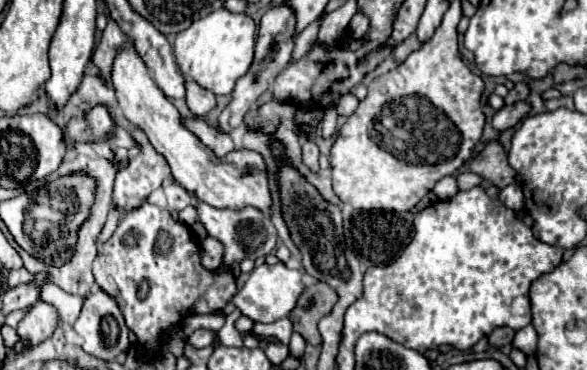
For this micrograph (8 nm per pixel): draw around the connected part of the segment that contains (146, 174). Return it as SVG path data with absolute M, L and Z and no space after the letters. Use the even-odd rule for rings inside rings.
M140 129L132 133L132 137L140 143L140 155L130 159L130 165L116 175L112 207L118 213L130 213L148 201L148 195L162 185L162 181L170 175L170 167L162 155L150 147L148 139Z

